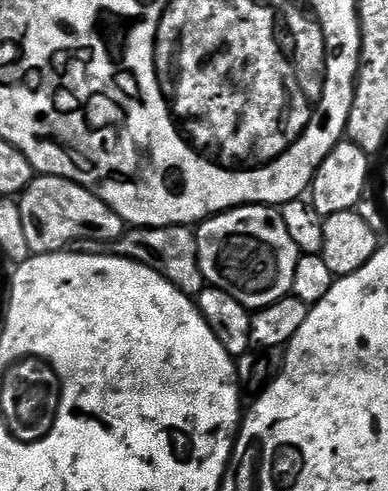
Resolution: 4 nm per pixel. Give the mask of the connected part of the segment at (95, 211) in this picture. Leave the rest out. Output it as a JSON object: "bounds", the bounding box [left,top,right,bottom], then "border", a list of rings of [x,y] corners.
{"bounds":[19,177,127,255],"border":[[[34,177],[33,183],[20,195],[19,205],[30,255],[60,254],[79,240],[113,242],[127,229],[127,223],[99,196],[66,178]]]}

